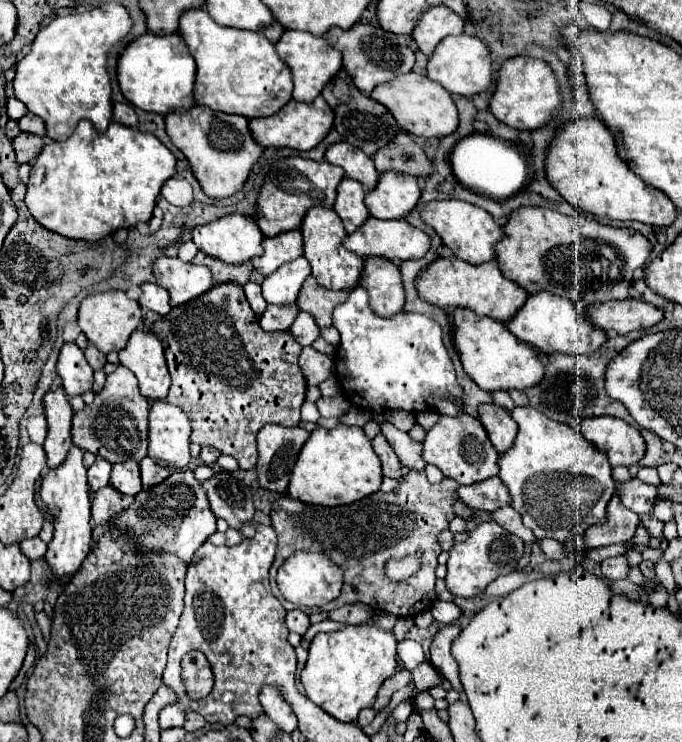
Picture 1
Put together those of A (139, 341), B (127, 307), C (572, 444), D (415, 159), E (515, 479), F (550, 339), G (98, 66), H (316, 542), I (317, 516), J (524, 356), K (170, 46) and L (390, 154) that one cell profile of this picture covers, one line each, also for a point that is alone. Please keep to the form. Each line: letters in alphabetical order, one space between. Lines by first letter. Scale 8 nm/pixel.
A
B
C E
D L
F
G
H I
J
K

